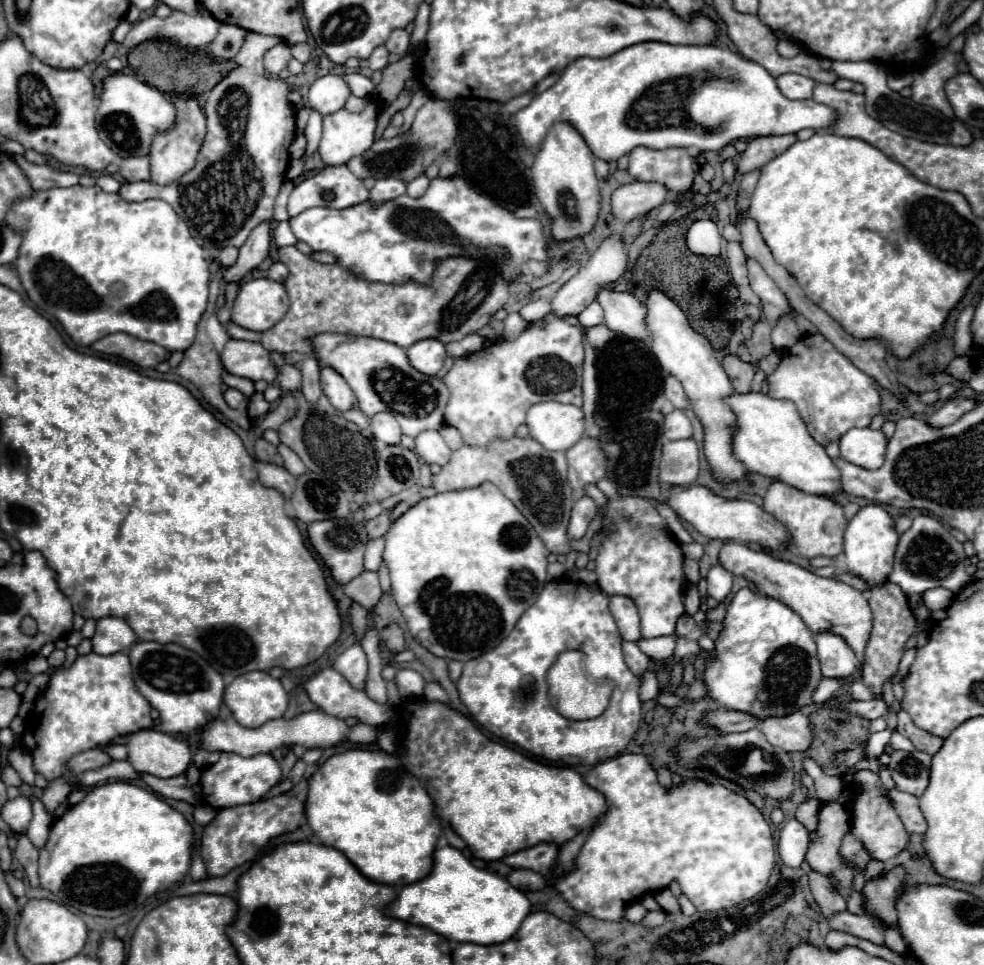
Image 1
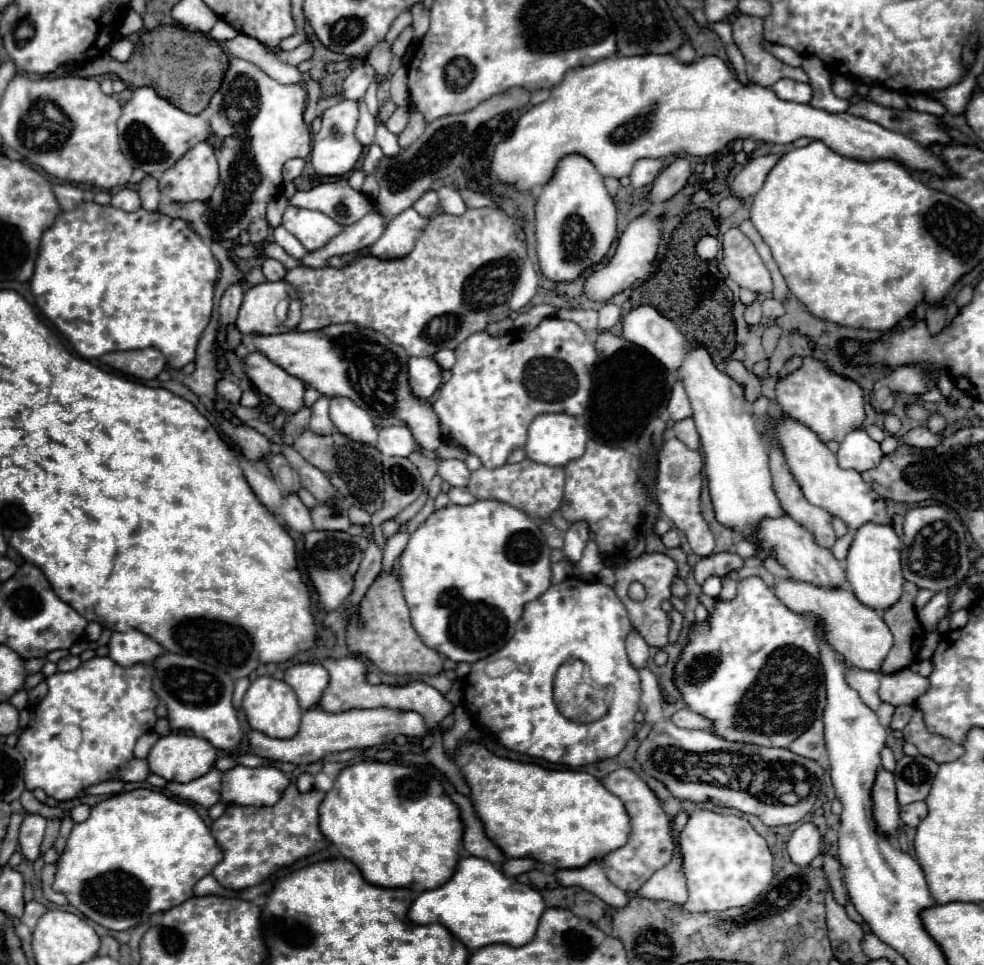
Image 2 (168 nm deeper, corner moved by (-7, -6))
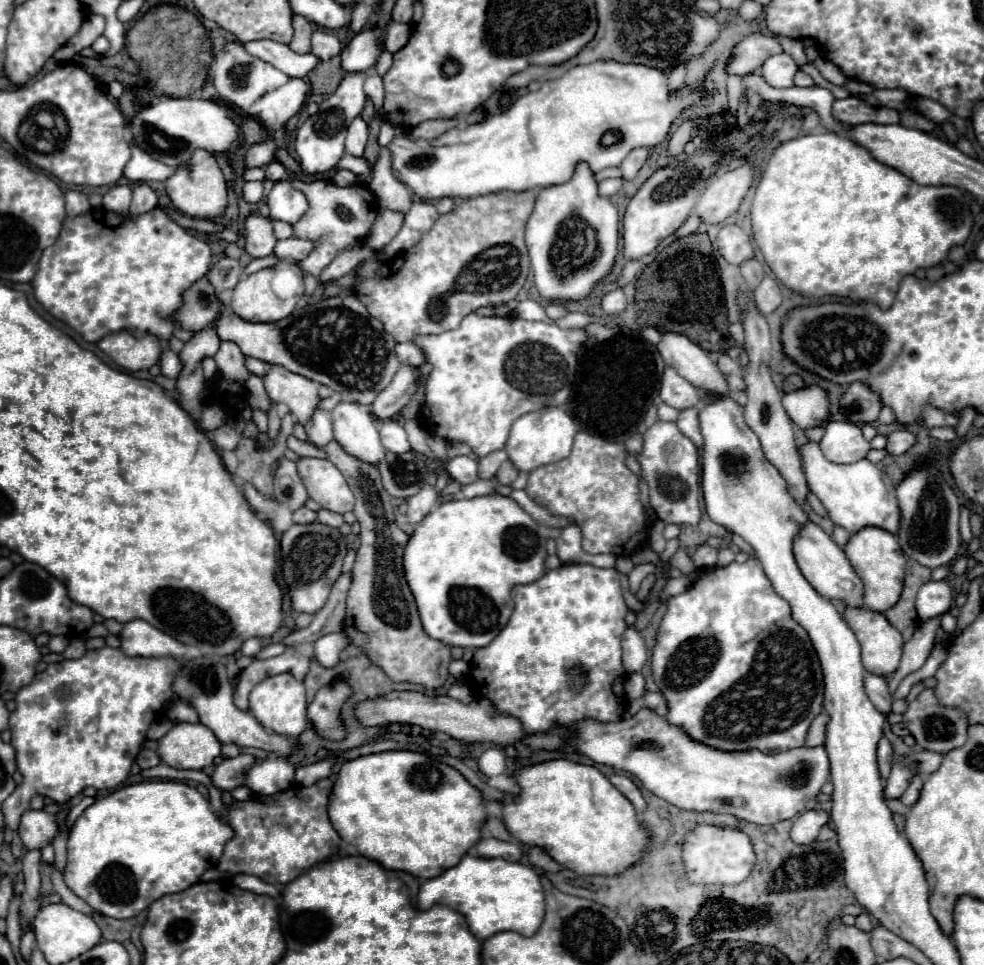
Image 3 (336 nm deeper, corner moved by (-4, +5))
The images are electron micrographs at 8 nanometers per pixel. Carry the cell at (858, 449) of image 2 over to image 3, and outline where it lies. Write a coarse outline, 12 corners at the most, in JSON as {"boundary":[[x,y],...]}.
{"boundary":[[828,422],[820,440],[832,462],[866,458],[870,442],[852,422]]}

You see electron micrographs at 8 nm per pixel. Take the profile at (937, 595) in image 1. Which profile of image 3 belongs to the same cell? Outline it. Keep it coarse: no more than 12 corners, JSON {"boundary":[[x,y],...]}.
{"boundary":[[926,582],[916,596],[922,622],[948,612],[952,588]]}

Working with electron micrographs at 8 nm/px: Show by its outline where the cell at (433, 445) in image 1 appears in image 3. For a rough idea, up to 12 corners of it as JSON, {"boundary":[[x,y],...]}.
{"boundary":[[456,456],[446,464],[446,470],[460,484],[478,480],[476,460]]}

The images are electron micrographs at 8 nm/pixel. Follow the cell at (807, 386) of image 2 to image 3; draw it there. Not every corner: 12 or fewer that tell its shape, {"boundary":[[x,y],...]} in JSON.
{"boundary":[[808,384],[784,394],[790,420],[802,430],[830,418],[824,388]]}

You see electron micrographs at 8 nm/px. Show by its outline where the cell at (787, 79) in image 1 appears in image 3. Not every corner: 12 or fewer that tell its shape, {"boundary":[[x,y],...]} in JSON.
{"boundary":[[786,54],[770,56],[762,76],[774,88],[794,86],[796,62]]}

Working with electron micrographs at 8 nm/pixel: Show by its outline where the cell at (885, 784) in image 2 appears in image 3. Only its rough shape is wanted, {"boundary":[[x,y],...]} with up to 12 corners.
{"boundary":[[888,738],[878,744],[878,766],[882,780],[892,770],[892,746]]}

